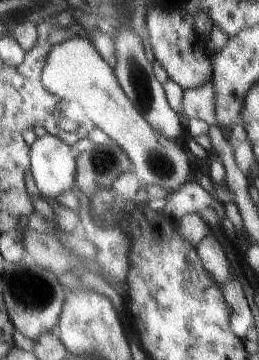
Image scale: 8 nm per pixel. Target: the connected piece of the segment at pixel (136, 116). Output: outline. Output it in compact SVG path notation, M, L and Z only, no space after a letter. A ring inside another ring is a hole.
M71 37L56 44L49 51L41 84L48 93L57 95L61 101L73 97L87 111L87 119L93 127L104 131L115 141L131 161L132 171L138 176L141 184L156 185L173 193L187 181L191 181L192 171L187 153L173 139L163 137L151 128L147 121L133 108L131 101L121 89L119 81L111 68L83 37Z

